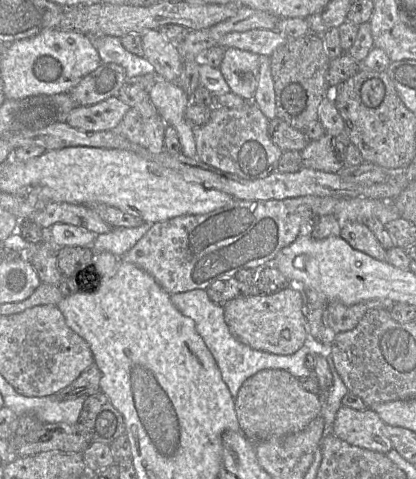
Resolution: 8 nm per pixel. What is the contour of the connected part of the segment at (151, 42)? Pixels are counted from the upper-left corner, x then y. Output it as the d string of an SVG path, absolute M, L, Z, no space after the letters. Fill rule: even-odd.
M157 29L147 30L140 34L145 58L153 65L154 72L168 82L178 83L182 73L182 59L178 45L165 38Z

